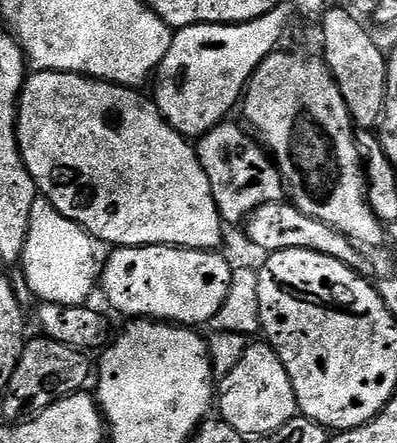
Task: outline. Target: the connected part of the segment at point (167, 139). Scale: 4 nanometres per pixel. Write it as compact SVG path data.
M39 72L27 75L26 85L22 87L22 99L18 106L18 145L24 158L24 166L28 166L28 174L36 182L39 193L64 218L74 220L85 232L90 233L95 241L102 240L109 246L120 248L143 248L149 244L171 244L173 248L205 248L218 250L222 244L222 228L224 221L216 206L216 198L212 194L212 186L208 182L208 174L204 174L204 166L200 162L195 145L178 131L160 114L158 105L149 95L141 96L141 91L123 88L120 84L110 84L106 80L93 80L90 76L81 76L71 72Z

